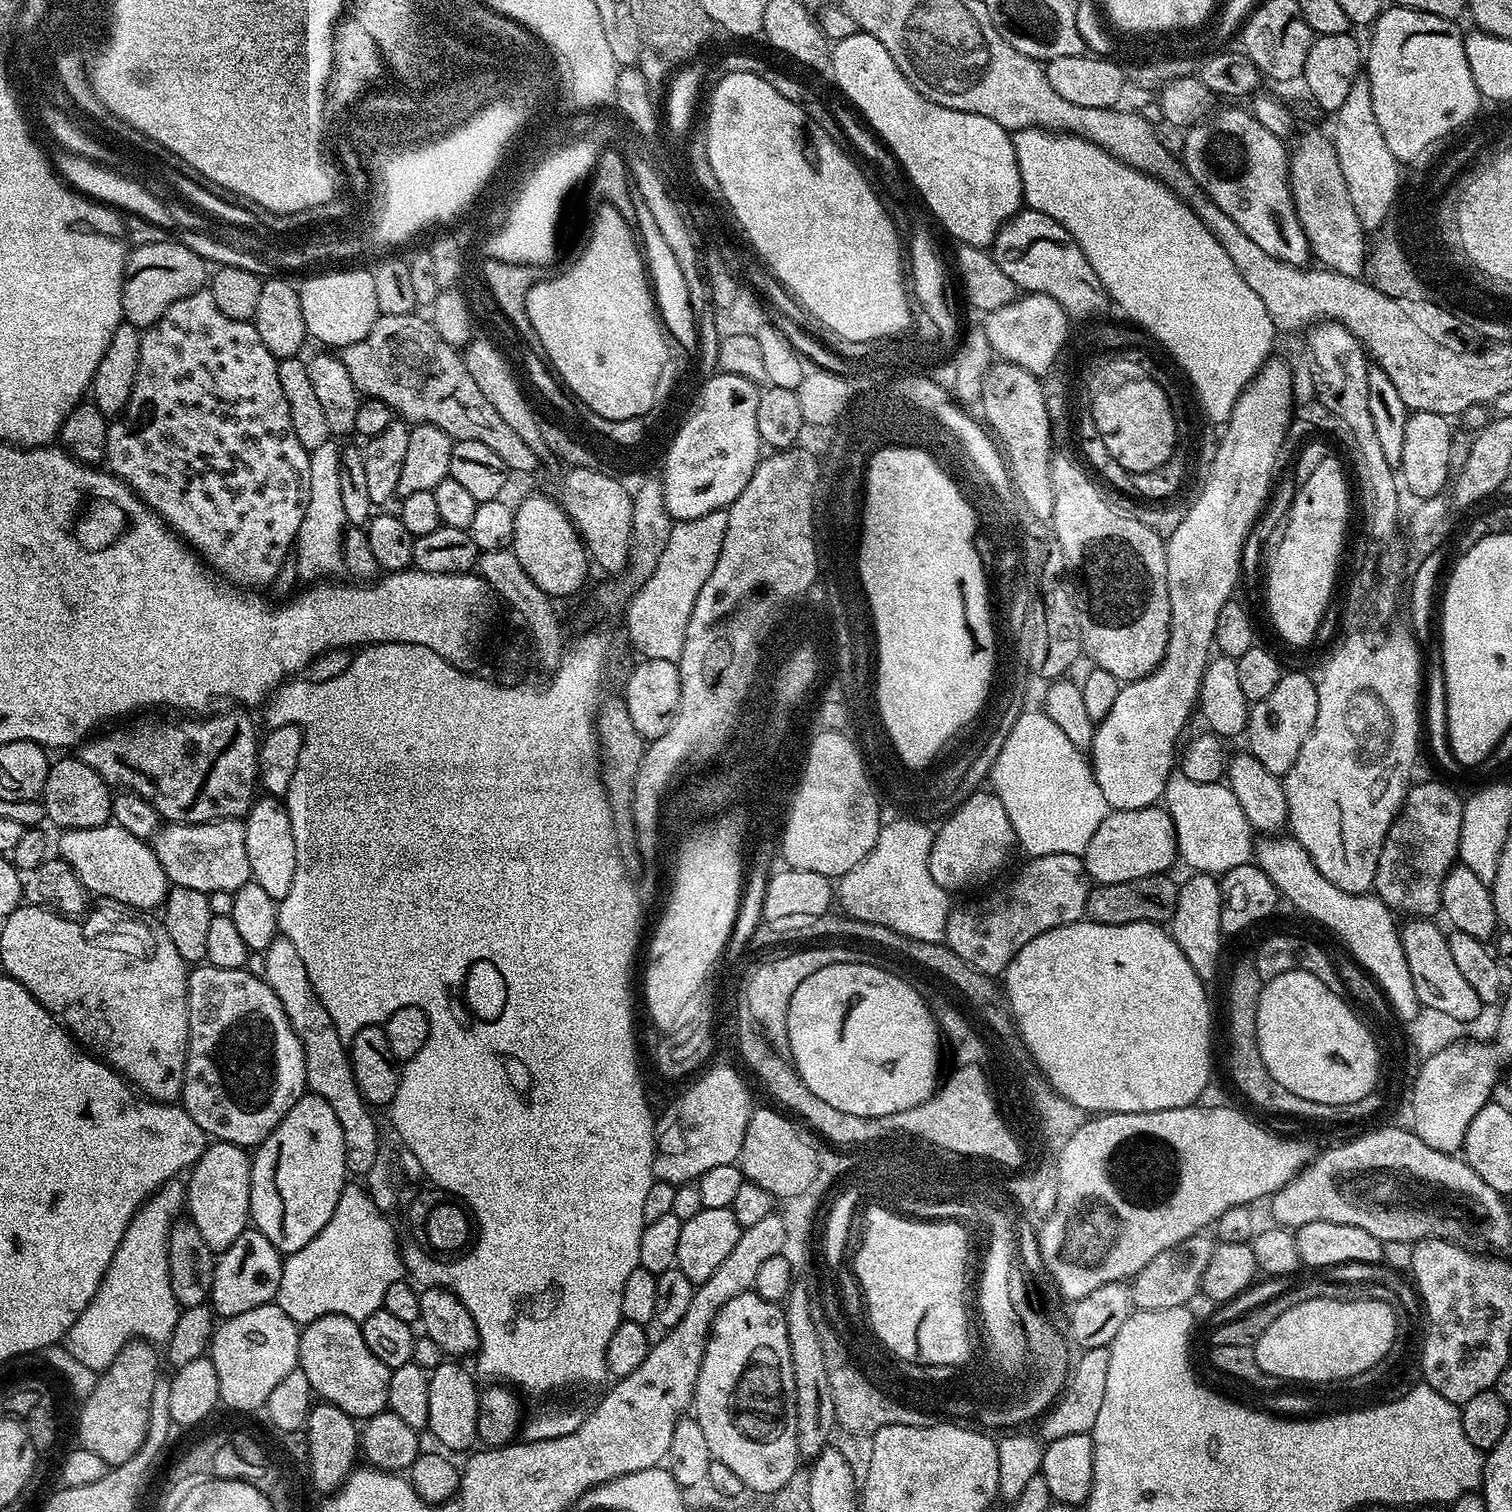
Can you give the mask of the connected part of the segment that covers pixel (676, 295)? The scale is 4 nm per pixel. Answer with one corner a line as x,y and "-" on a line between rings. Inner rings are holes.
642,206
635,210
637,212
636,220
634,216
634,228
638,233
639,243
642,245
642,255
650,277
650,287
656,301
660,323
664,325
667,335
675,343
677,340
682,347
695,349
698,344
696,315
690,302
690,294
686,290
686,278
682,278
682,270
678,270
678,258
674,258
670,246
666,246
666,238
662,238
662,230
658,230
658,222
654,222
650,210

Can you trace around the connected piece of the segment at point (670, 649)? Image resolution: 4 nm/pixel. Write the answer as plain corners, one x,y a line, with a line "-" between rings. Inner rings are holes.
727,511
711,512
702,518
673,523
670,542
654,566
654,574
645,584
635,589
626,606
628,612
628,636
645,660
679,661
682,642
686,642
686,622
690,622
690,610
698,602
698,593
714,566
718,554
722,554
722,538
726,538

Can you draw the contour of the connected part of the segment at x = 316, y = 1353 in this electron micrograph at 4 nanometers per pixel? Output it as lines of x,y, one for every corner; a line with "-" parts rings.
328,1314
303,1325
299,1368
310,1378
313,1393
323,1403
338,1406
347,1416
367,1418
388,1407
392,1373
366,1346
360,1324
342,1314

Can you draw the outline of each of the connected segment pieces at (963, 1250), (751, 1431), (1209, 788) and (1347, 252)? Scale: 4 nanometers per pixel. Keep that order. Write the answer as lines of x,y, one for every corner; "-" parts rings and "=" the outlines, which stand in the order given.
891,1207
872,1208
862,1217
863,1236
859,1247
855,1249
856,1272
854,1279
862,1293
866,1305
866,1317
874,1322
874,1330
896,1352
904,1352
906,1357
928,1361
959,1361
967,1357
968,1343
965,1339
964,1326
970,1321
969,1311
960,1309
960,1284
970,1284
968,1274
968,1236
964,1233
965,1225
960,1222
933,1222
925,1219
913,1219
897,1214
=
749,1290
730,1298
712,1323
706,1354
696,1383
694,1419
702,1428
712,1459
722,1462
753,1494
773,1494
786,1486
801,1463
796,1441
794,1366
790,1360
790,1338
786,1334
783,1307
=
1173,771
1164,787
1163,803
1166,805
1172,824
1176,828
1176,846
1181,861
1189,864
1193,873
1223,874
1234,870
1234,866
1253,863
1254,830
1246,822
1246,814
1242,814
1242,806
1238,798
1228,789
1227,783
1190,782
1182,771
=
1304,132
1298,136
1295,137
1296,145
1290,148
1288,181
1292,187
1294,210
1308,239
1311,255
1315,259
1317,256
1325,269
1363,277
1366,272
1366,229
1360,225
1354,202
1350,200
1350,190
1342,176
1336,147
1325,133
1323,136
1320,132

